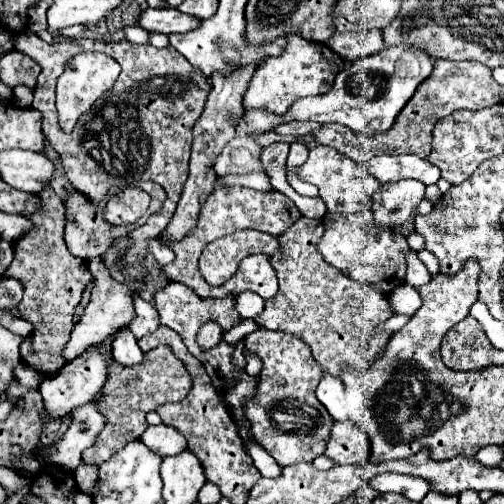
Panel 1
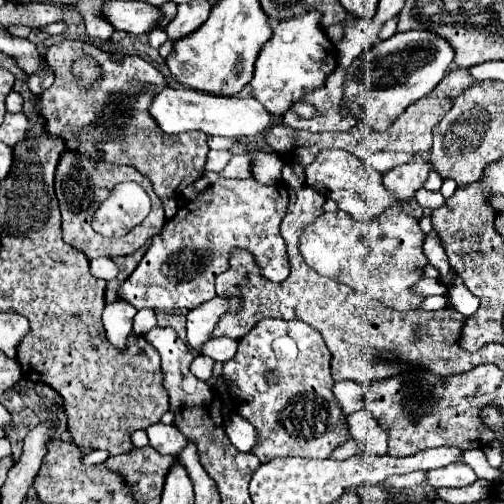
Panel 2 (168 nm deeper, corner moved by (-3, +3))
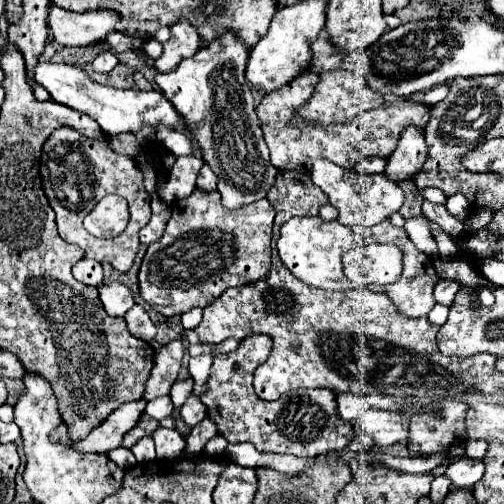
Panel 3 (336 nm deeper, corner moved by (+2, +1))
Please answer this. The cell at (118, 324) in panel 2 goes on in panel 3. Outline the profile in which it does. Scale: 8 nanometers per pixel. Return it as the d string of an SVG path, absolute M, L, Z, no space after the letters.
M120 281L102 283L98 287L98 293L100 293L100 301L102 301L106 313L112 317L122 317L134 305L134 295L132 295L130 287L126 287Z

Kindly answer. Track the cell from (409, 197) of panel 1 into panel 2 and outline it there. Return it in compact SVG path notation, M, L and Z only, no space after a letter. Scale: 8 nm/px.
M415 155L411 163L399 165L383 175L383 185L397 197L397 201L409 201L427 181L429 161L421 155Z

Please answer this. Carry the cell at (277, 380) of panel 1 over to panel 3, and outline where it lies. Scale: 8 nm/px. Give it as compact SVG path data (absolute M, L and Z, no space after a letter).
M250 335L242 339L242 345L232 353L222 353L214 357L210 377L208 377L208 391L200 395L200 401L206 407L208 417L216 423L218 433L228 443L240 443L248 441L252 443L260 453L288 453L296 457L314 457L328 451L342 451L354 437L356 427L352 427L348 421L340 419L336 411L336 395L330 389L298 389L292 393L286 393L284 397L276 401L264 401L254 393L252 377L258 365L262 365L272 351L272 339L266 335Z

